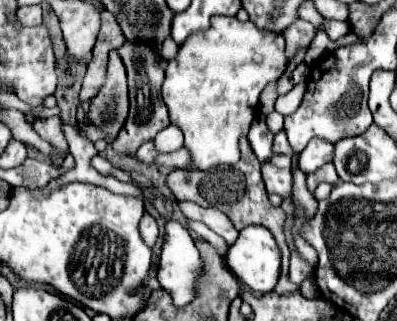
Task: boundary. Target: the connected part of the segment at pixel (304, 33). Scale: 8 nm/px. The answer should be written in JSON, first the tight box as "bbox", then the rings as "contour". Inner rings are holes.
{"bbox":[283,19,315,59],"contour":[[[297,19],[295,23],[291,23],[291,25],[283,31],[283,37],[287,39],[287,57],[291,59],[299,47],[309,45],[311,39],[313,39],[313,35],[315,35],[315,27],[313,27],[309,21]]]}

